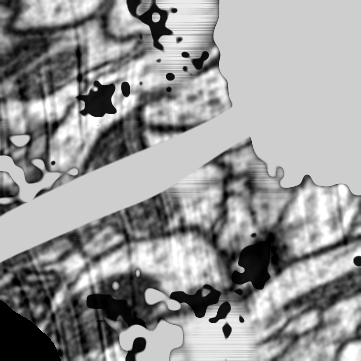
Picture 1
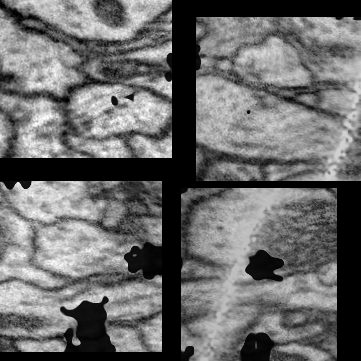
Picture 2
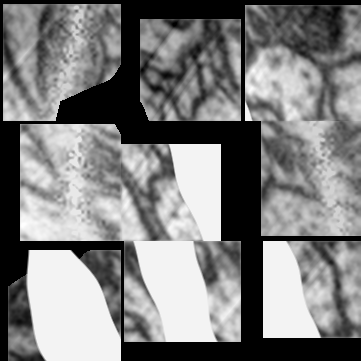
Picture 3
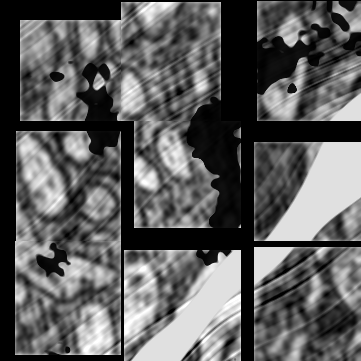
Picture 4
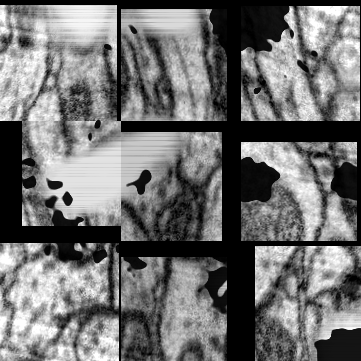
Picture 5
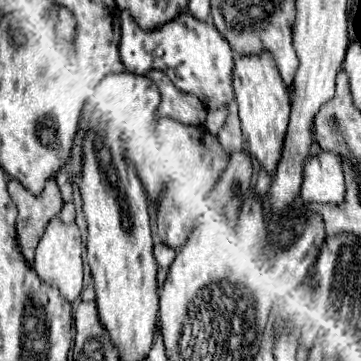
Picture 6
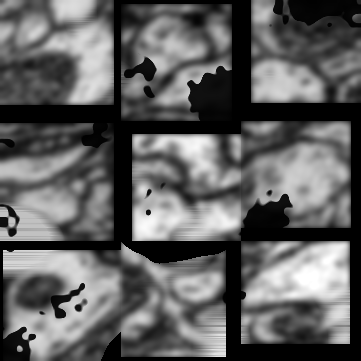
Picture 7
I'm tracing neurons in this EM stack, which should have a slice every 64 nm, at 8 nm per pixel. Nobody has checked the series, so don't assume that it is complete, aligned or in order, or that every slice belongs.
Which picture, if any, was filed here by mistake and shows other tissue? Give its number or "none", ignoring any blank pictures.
4

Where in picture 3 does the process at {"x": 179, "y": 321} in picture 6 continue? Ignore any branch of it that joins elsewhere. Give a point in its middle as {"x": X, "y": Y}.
{"x": 49, "y": 27}

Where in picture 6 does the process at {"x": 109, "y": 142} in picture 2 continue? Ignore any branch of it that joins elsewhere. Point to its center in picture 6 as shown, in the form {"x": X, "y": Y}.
{"x": 182, "y": 106}

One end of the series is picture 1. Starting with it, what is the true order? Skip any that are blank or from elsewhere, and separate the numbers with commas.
1, 5, 2, 6, 7, 3

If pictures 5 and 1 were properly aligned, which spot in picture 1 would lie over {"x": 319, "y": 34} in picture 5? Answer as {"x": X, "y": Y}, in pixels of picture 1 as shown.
{"x": 278, "y": 244}

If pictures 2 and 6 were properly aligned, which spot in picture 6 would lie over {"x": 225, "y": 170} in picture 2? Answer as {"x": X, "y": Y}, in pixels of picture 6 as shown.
{"x": 161, "y": 210}

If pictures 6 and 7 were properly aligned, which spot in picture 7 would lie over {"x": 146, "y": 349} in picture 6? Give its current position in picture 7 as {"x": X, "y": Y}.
{"x": 269, "y": 269}

